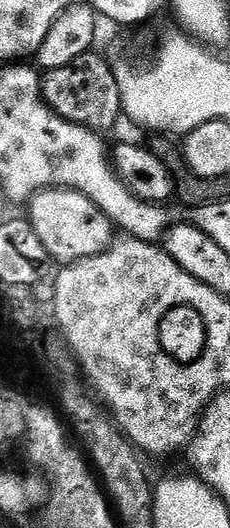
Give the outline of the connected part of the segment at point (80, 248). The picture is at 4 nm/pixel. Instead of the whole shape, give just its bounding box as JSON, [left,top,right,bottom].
[29,189,113,265]

